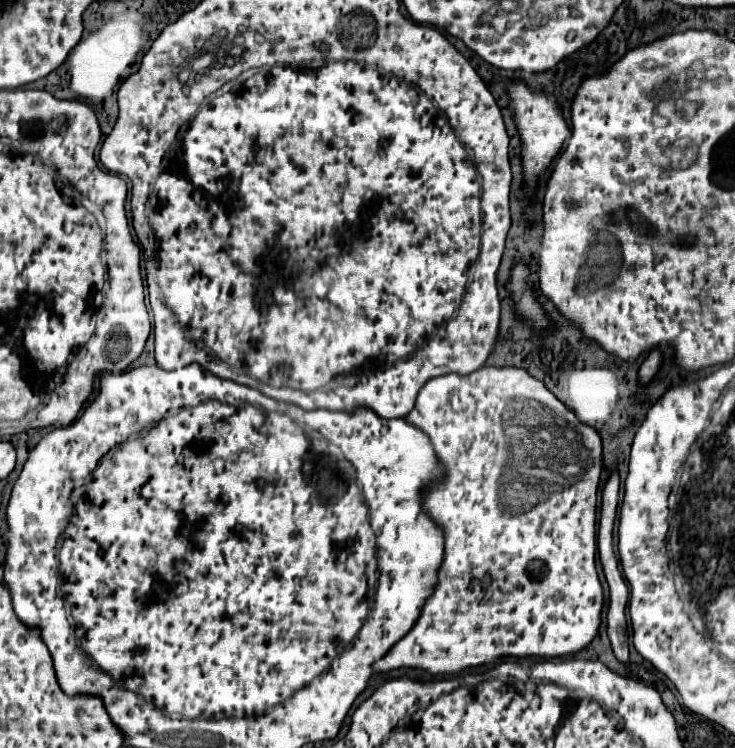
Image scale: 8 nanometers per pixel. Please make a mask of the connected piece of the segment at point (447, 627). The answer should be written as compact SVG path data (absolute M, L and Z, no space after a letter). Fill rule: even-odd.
M482 367L468 375L452 373L452 375L442 375L440 379L430 379L422 387L416 407L408 413L406 421L430 437L438 461L446 465L444 479L440 483L430 485L432 489L428 493L432 495L424 495L426 513L444 531L444 561L438 571L438 583L432 595L426 599L418 621L380 661L374 663L374 673L388 673L394 669L418 669L430 675L458 675L464 669L480 667L484 663L494 663L502 657L548 659L548 657L572 655L588 647L598 635L602 623L602 607L604 607L604 591L596 571L596 503L598 503L596 499L598 499L598 481L602 475L602 437L598 435L598 431L590 425L580 423L570 407L566 407L560 399L556 399L556 395L548 391L548 387L540 379L532 377L528 371L520 367ZM508 459L516 459L516 469L518 467L530 471L536 469L538 487L550 487L550 495L500 495L504 463ZM484 575L492 577L486 589L482 589Z

